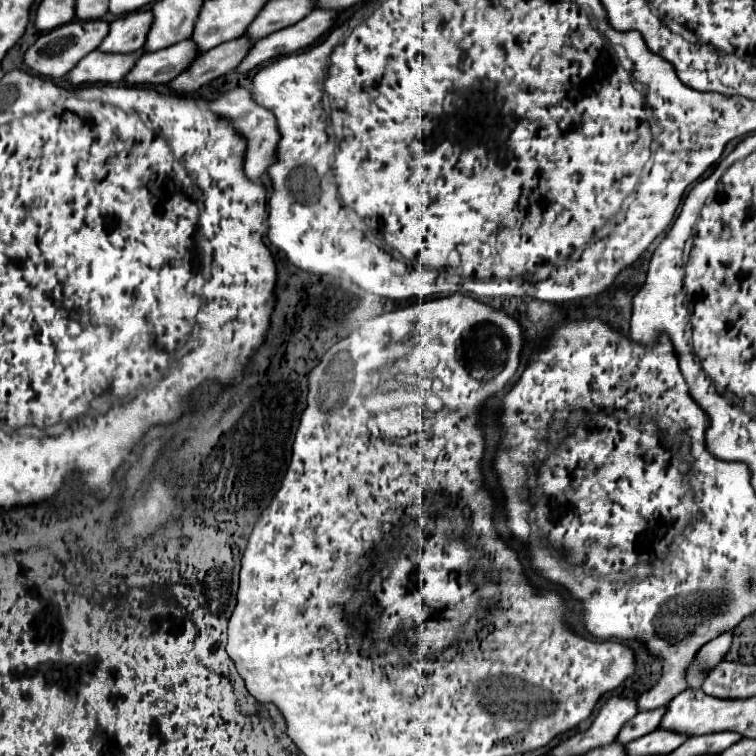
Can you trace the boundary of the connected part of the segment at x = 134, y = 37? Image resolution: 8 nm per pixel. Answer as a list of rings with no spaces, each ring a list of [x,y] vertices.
[[[139,11],[137,15],[125,15],[115,19],[107,37],[99,43],[97,51],[103,53],[135,53],[143,47],[151,25],[151,11]]]

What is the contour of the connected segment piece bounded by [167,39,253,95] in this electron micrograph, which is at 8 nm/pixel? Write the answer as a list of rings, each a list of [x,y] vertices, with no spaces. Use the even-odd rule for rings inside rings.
[[[233,39],[219,47],[209,49],[205,53],[199,53],[181,75],[177,75],[173,81],[169,81],[167,87],[175,93],[191,95],[205,83],[225,75],[227,71],[233,71],[241,63],[241,59],[245,57],[245,53],[251,45],[253,45],[253,41]]]

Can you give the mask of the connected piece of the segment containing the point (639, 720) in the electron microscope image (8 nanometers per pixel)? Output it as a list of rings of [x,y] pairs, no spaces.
[[[663,707],[663,709],[655,709],[655,711],[641,711],[641,713],[637,713],[637,715],[619,731],[617,741],[619,741],[621,745],[627,745],[629,741],[639,739],[639,737],[655,731],[655,729],[659,727],[659,721],[661,721],[663,713],[665,713],[665,707]]]

